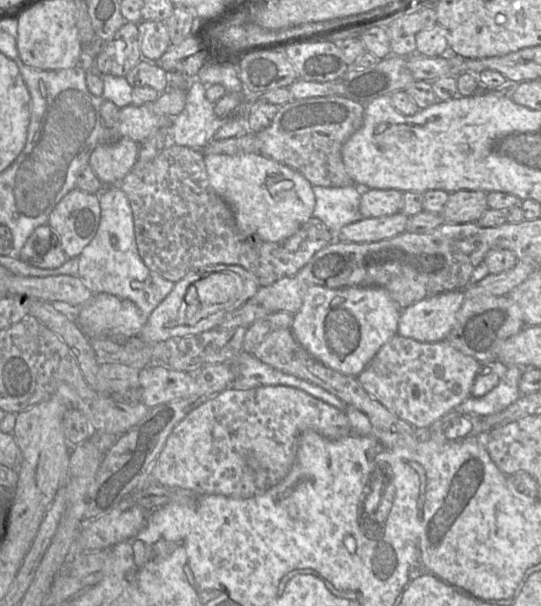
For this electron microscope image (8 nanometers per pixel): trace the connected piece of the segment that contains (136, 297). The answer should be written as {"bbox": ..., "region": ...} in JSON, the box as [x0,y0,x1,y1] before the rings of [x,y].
{"bbox":[78,185,175,318],"region":[[[117,185],[99,193],[98,231],[78,257],[78,276],[93,293],[109,293],[132,301],[147,318],[172,291],[175,283],[149,269],[138,252],[130,202]]]}

